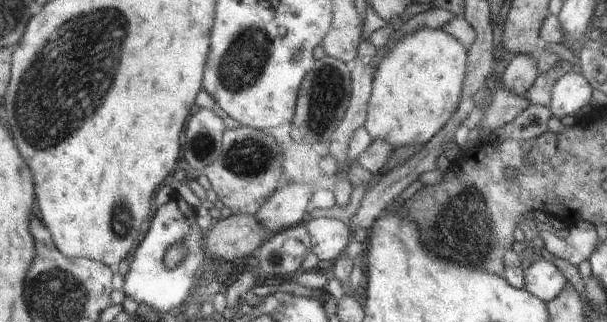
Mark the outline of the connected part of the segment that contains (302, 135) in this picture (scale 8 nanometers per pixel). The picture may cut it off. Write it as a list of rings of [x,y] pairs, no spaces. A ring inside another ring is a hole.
[[[331,55],[319,57],[301,81],[296,113],[292,119],[291,137],[297,143],[329,143],[347,111],[352,94],[350,63]]]

